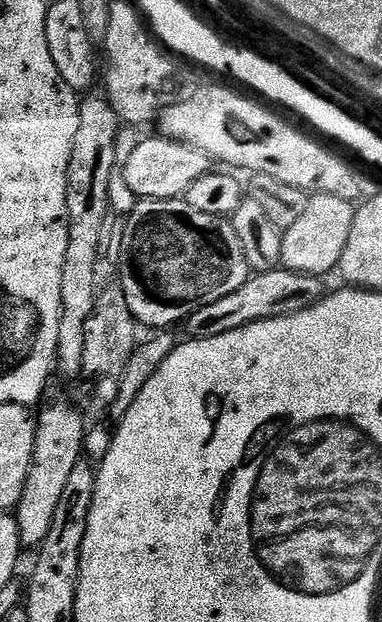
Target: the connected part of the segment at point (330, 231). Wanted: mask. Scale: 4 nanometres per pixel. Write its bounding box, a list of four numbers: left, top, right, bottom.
[280,194,354,277]

